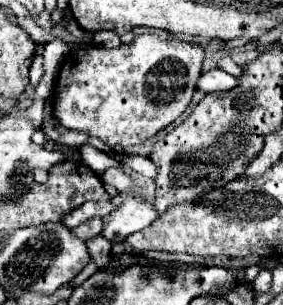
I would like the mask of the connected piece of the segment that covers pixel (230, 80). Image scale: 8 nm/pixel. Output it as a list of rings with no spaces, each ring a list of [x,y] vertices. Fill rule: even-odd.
[[[210,69],[200,75],[198,79],[198,89],[202,93],[212,93],[212,91],[228,91],[236,87],[236,77],[224,73],[222,69]]]

